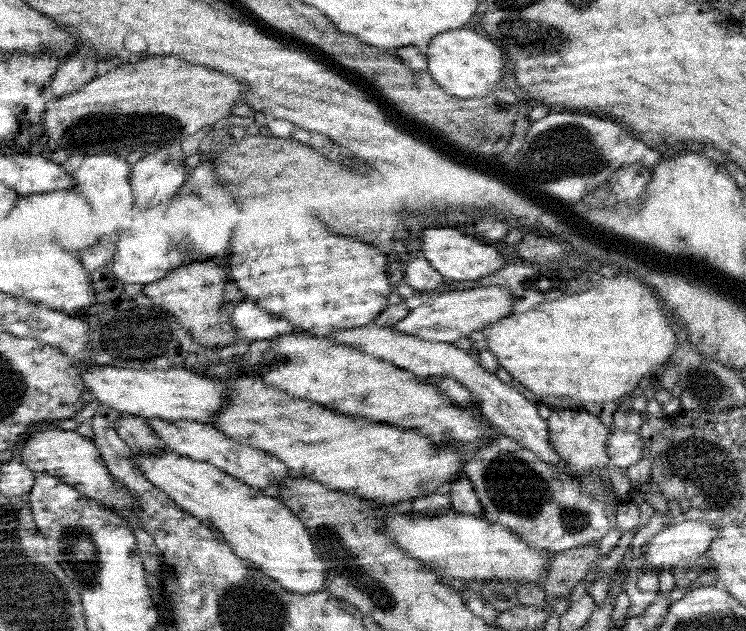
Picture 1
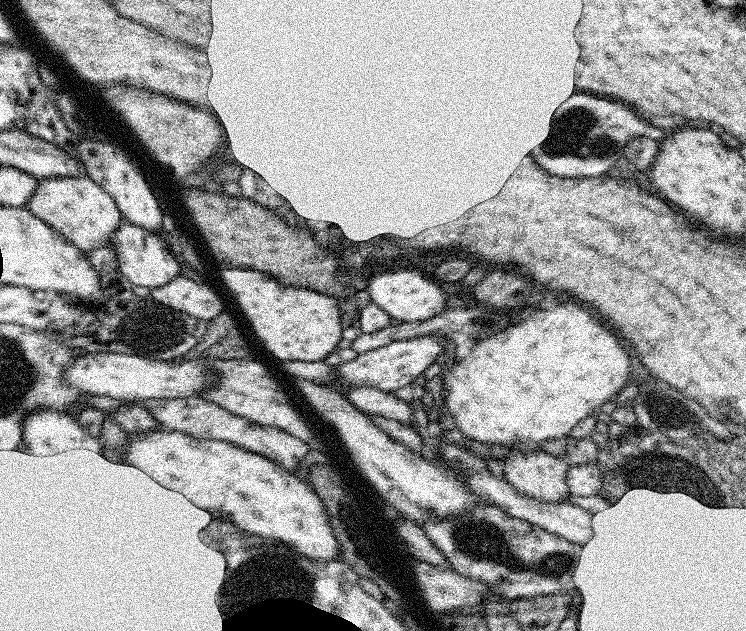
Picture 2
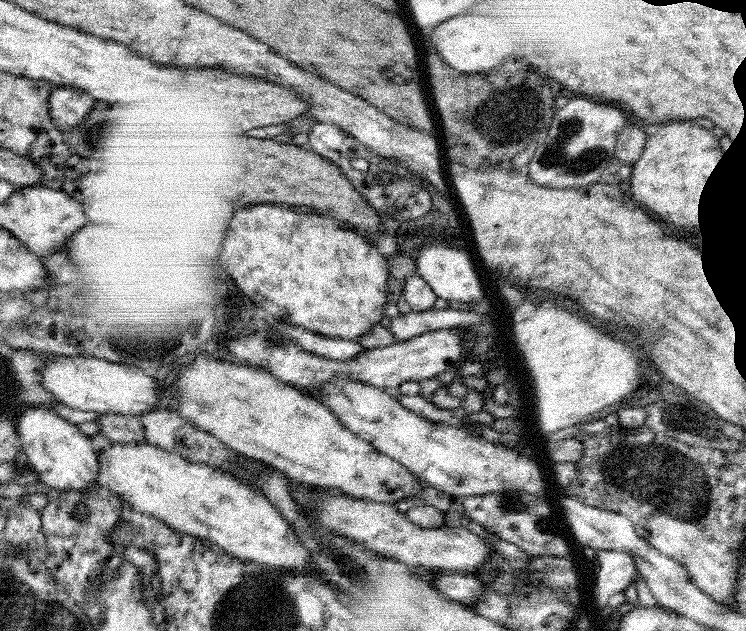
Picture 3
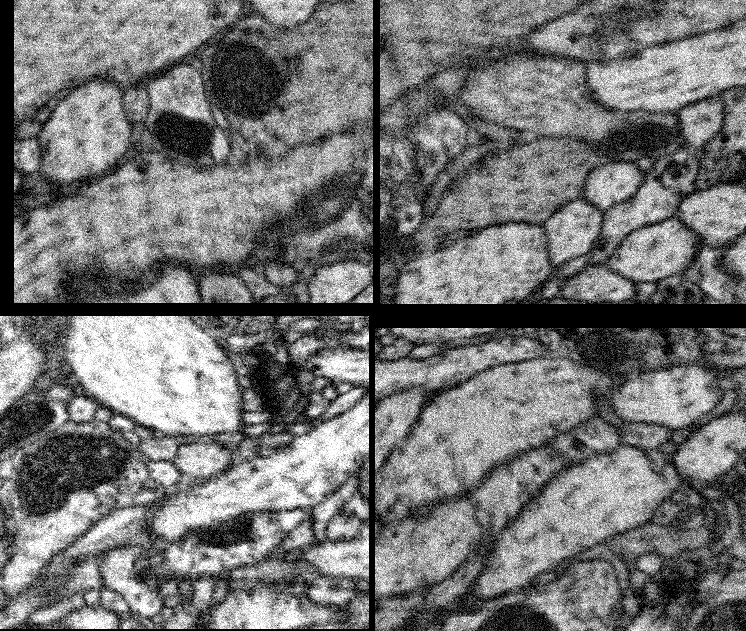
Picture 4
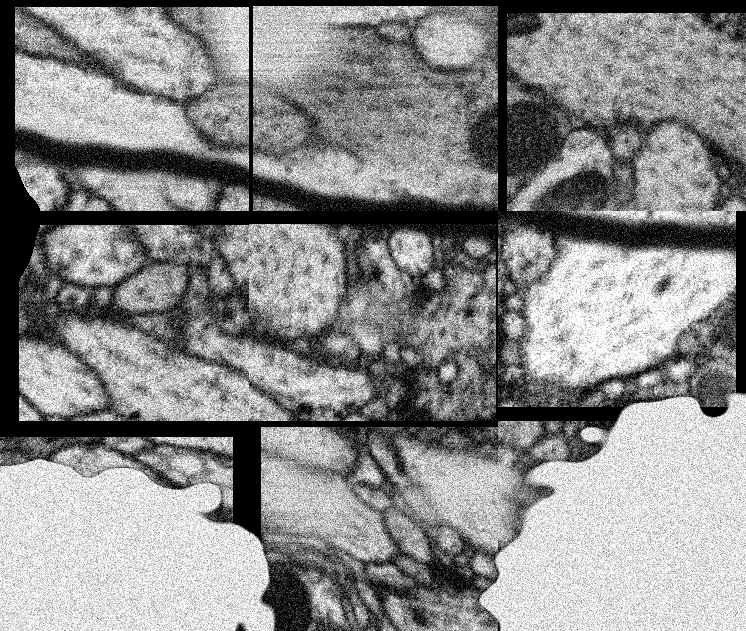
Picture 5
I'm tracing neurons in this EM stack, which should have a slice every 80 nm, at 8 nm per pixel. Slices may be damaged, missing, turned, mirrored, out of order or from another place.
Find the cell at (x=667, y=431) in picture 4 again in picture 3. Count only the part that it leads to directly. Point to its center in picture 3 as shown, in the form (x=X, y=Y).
(x=119, y=428)

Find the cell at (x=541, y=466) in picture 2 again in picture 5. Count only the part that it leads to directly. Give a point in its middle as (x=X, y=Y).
(x=518, y=428)

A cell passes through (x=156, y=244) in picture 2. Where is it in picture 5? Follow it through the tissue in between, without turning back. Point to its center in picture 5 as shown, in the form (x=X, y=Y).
(x=92, y=246)

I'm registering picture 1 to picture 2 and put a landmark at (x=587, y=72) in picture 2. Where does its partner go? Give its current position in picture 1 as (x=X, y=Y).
(x=566, y=92)

